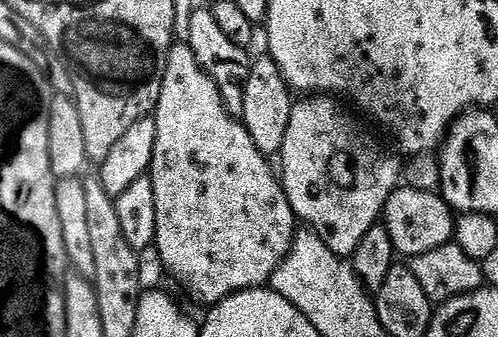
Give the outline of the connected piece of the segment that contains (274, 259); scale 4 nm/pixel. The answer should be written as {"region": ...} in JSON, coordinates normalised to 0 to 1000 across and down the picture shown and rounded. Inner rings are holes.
{"region":[[[361,119],[339,134],[337,160],[327,169],[325,217],[319,226],[321,279],[313,291],[309,353],[313,359],[313,412],[307,427],[305,475],[301,490],[301,531],[313,620],[313,680],[309,703],[309,745],[321,763],[321,777],[353,822],[353,837],[394,896],[404,896],[410,914],[424,914],[448,884],[474,872],[482,861],[510,861],[528,852],[566,783],[586,730],[586,709],[598,691],[598,650],[586,626],[578,585],[570,579],[564,531],[538,496],[540,472],[502,415],[488,359],[458,341],[460,318],[446,276],[444,258],[428,243],[398,190],[390,154],[380,142],[376,122]]]}

